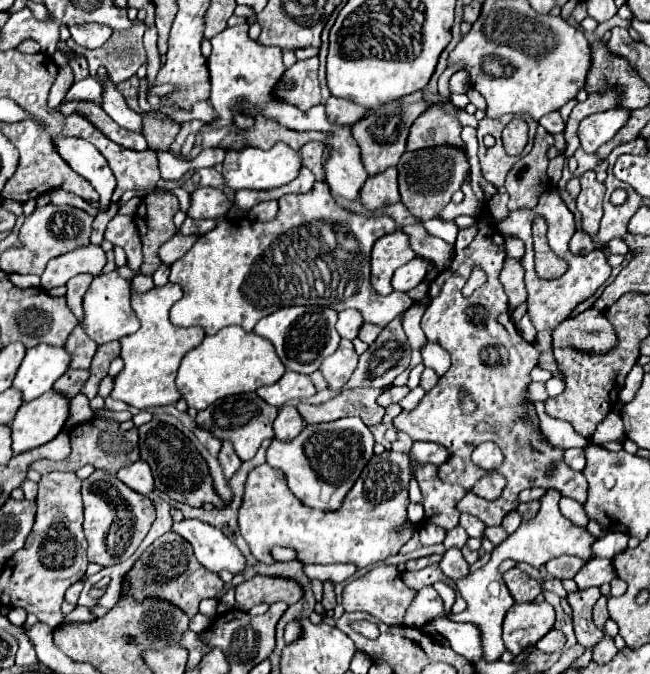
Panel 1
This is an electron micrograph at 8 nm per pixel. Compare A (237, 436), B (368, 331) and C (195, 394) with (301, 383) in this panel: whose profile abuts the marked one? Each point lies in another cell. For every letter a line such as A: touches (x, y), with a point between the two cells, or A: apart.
A: touches (265, 400)
B: apart
C: touches (270, 384)

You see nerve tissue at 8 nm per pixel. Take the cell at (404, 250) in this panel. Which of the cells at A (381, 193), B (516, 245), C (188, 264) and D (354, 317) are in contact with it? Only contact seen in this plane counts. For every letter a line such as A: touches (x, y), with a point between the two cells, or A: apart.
A: apart
B: apart
C: touches (370, 265)
D: apart

